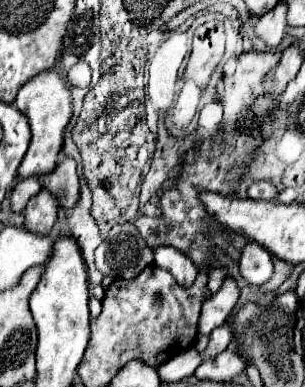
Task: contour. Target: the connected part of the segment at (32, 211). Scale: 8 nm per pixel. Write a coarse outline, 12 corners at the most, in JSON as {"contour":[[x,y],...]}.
{"contour":[[43,188],[23,210],[25,228],[49,234],[57,200]]}

